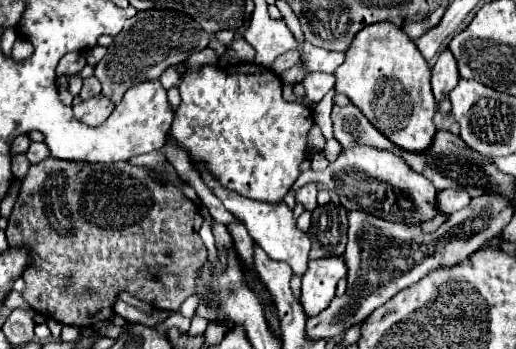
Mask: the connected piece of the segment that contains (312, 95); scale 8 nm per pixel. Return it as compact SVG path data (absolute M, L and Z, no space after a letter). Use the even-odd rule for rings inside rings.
M310 73L306 75L302 85L306 91L304 99L308 99L308 103L318 103L328 93L328 89L334 87L334 77L326 73Z

